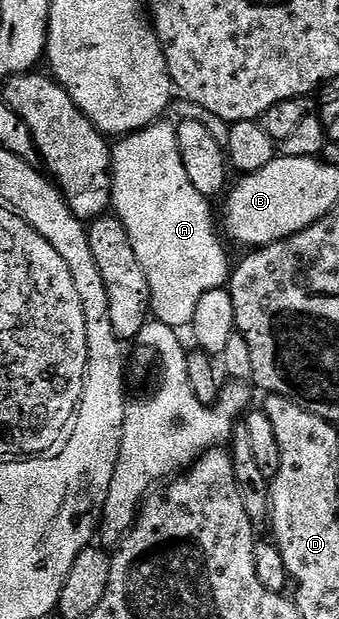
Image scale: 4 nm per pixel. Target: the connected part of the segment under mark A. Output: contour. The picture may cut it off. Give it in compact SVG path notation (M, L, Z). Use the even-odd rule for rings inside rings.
M162 119L153 125L148 125L146 129L141 129L138 133L130 133L128 137L122 137L112 146L113 155L113 204L112 212L121 220L123 227L127 227L127 235L131 239L131 247L135 247L135 255L139 258L139 267L143 267L143 272L147 274L147 283L149 284L149 303L151 313L156 320L160 321L166 330L181 329L192 326L195 319L195 306L199 299L207 295L207 291L226 288L229 284L229 275L231 272L231 260L225 254L226 242L219 232L219 225L213 222L213 209L210 198L199 195L195 191L191 179L187 179L187 170L183 167L183 155L179 155L179 143L177 142L177 125L169 122L169 119Z

